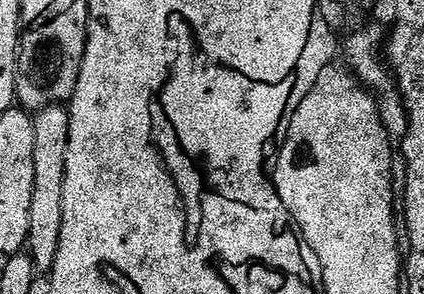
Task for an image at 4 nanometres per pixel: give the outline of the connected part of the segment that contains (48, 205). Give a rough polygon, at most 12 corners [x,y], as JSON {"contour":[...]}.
{"contour":[[69,108],[34,117],[26,249],[46,275],[60,251]]}

